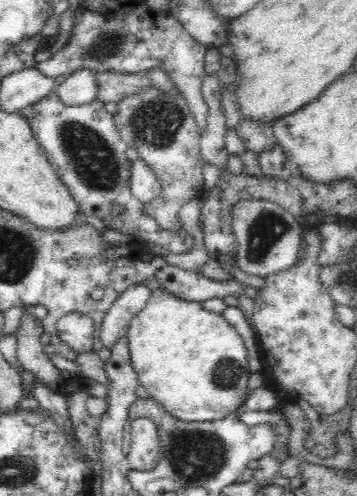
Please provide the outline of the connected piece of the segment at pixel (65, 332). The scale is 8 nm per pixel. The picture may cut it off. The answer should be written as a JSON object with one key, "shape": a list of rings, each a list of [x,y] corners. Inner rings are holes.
{"shape":[[[77,312],[64,315],[57,322],[57,334],[78,355],[93,350],[93,320]]]}

